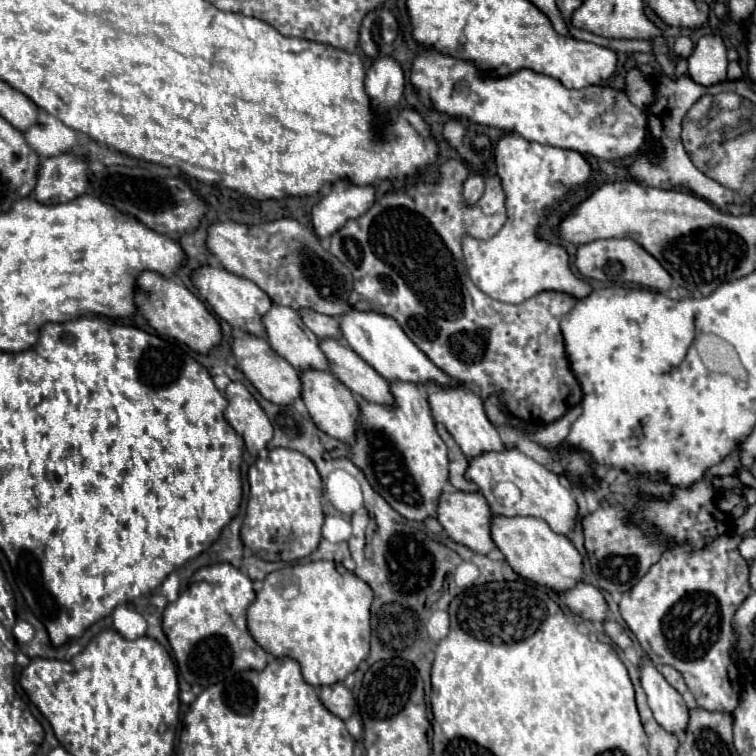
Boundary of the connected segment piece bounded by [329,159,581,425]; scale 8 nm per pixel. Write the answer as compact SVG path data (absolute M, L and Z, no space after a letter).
M449 159L441 165L441 179L437 183L415 183L387 193L375 201L363 217L347 221L341 231L331 235L329 253L333 253L353 275L353 291L347 299L353 309L377 311L393 317L405 335L431 359L431 363L453 379L465 381L471 389L481 393L483 399L499 395L507 415L523 419L529 425L553 423L581 401L581 387L569 369L559 329L561 317L573 309L577 299L559 291L543 291L519 305L501 303L491 297L483 297L481 307L473 305L467 291L461 239L465 235L477 239L493 237L503 227L507 213L499 177L487 177L485 193L479 203L465 207L461 197L465 177L469 177L469 167L461 159Z

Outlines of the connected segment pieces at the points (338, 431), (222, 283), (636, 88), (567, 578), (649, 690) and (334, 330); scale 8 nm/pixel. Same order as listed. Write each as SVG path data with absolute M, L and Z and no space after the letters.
M305 369L299 373L301 379L301 399L313 419L313 423L323 431L329 433L335 439L341 439L345 443L351 443L355 437L357 429L357 419L359 419L359 403L351 395L351 391L337 381L337 377L329 369Z
M201 265L199 269L195 269L191 273L191 281L198 293L201 294L201 300L217 317L221 317L235 329L247 331L257 337L265 337L265 327L263 327L261 317L271 309L271 299L253 281L233 275L223 267L211 267L211 265Z
M639 69L629 71L627 75L627 89L625 89L629 101L633 101L633 105L647 109L653 101L653 85L651 81L647 81Z
M491 517L491 539L497 549L505 555L505 561L515 573L525 579L531 579L539 585L551 587L555 591L567 591L575 583L583 581L583 559L573 543L555 531L549 525L535 517Z
M647 657L641 659L641 687L647 693L649 707L657 719L657 723L669 733L683 733L689 721L689 707L683 697L673 689L665 677L651 665Z
M299 309L299 317L307 325L307 329L311 329L317 337L341 339L341 331L339 331L339 325L337 325L337 319L335 317L317 313L313 309Z

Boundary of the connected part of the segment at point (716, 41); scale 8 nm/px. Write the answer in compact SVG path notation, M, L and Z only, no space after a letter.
M703 35L691 57L689 75L699 85L717 85L727 79L727 49L721 35Z

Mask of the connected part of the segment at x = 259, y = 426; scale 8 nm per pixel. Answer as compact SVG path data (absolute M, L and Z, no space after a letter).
M229 383L225 389L225 397L229 401L225 419L243 437L247 451L251 455L257 455L273 437L269 417L243 383Z

